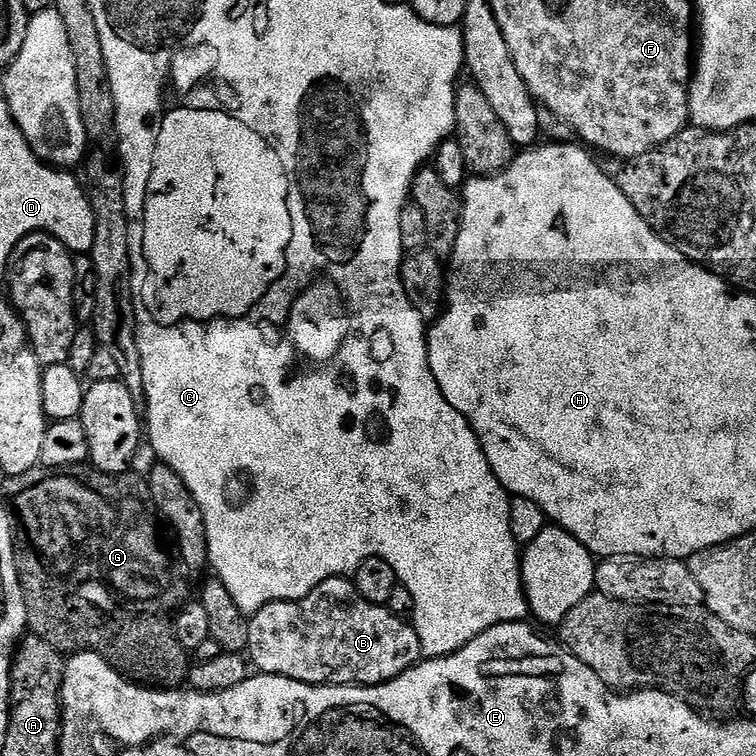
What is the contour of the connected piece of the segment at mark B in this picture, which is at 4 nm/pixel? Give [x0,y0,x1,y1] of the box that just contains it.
[246,576,422,686]

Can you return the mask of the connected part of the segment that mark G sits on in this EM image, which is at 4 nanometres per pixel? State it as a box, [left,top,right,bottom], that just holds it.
[10,470,190,690]

